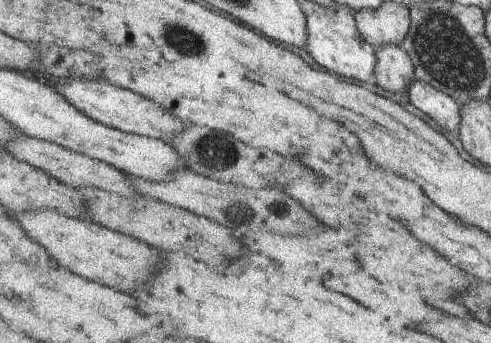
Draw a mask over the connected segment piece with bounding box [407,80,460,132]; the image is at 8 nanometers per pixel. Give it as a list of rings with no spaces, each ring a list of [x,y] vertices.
[[[413,80],[408,86],[411,104],[427,114],[439,128],[443,130],[457,130],[460,121],[458,104],[440,90],[435,90],[429,83]]]

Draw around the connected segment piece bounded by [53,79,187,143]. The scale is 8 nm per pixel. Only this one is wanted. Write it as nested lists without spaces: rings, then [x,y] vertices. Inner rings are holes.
[[[74,80],[53,83],[57,92],[61,92],[77,108],[107,126],[117,128],[126,133],[145,135],[172,143],[179,134],[187,130],[187,124],[173,116],[165,106],[151,98],[127,89],[121,85],[114,85],[107,80]]]

